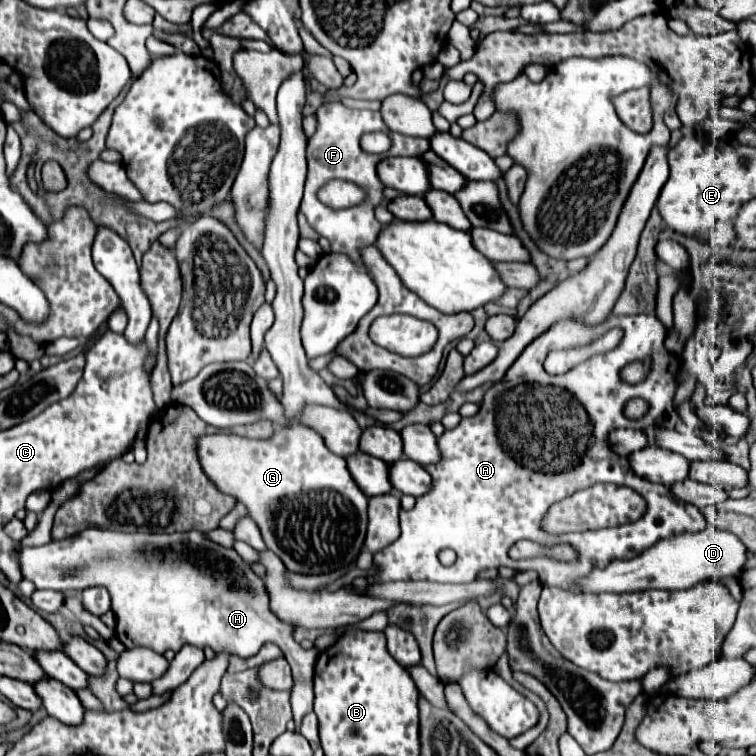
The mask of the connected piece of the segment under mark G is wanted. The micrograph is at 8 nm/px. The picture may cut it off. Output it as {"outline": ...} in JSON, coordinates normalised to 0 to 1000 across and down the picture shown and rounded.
{"outline":[[[405,562],[389,567],[368,567],[357,583],[336,583],[315,575],[286,573],[262,583],[262,604],[272,628],[294,647],[328,671],[331,684],[341,692],[347,710],[360,731],[365,731],[381,755],[397,761],[426,761],[471,745],[487,694],[487,657],[466,634],[458,607],[442,602],[423,573]]]}

